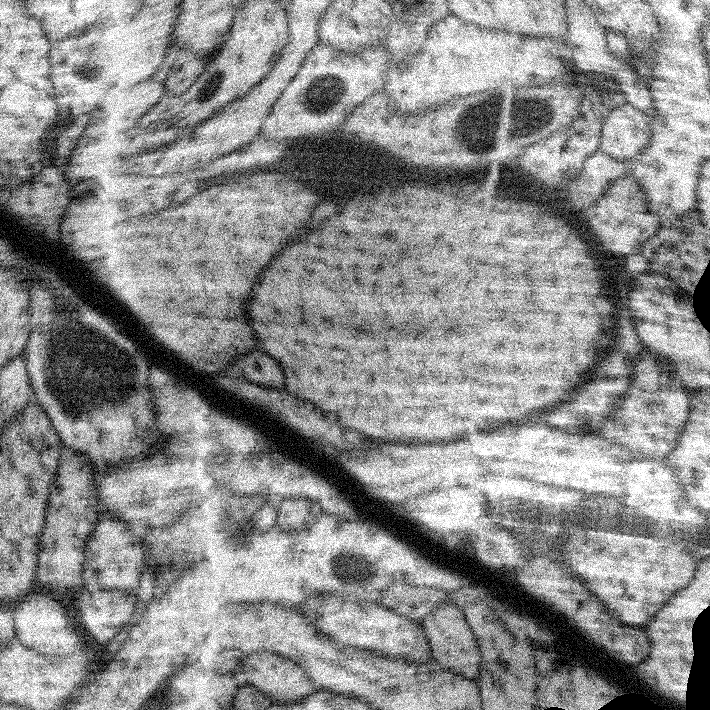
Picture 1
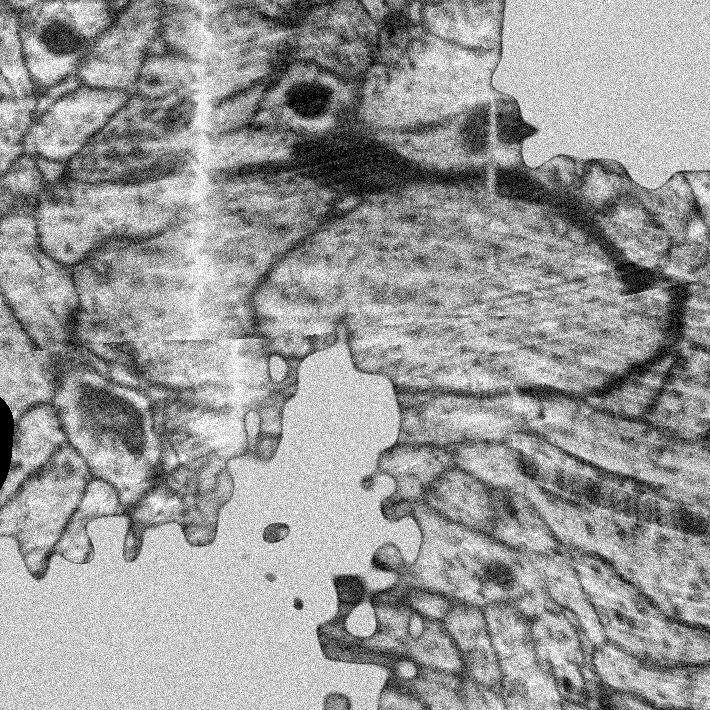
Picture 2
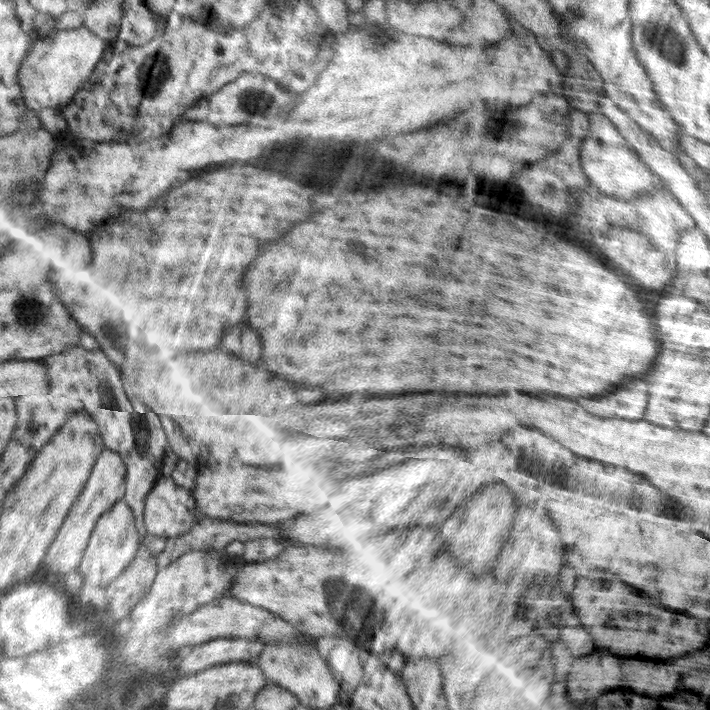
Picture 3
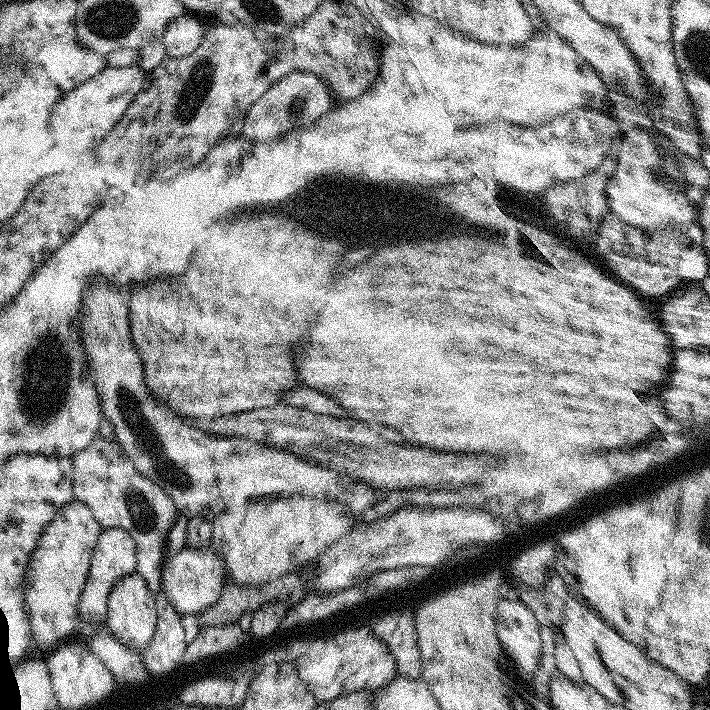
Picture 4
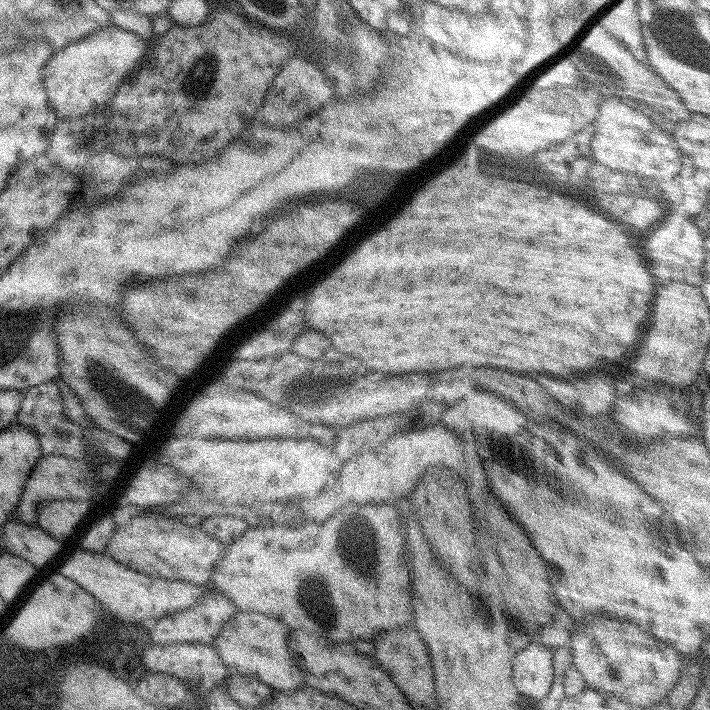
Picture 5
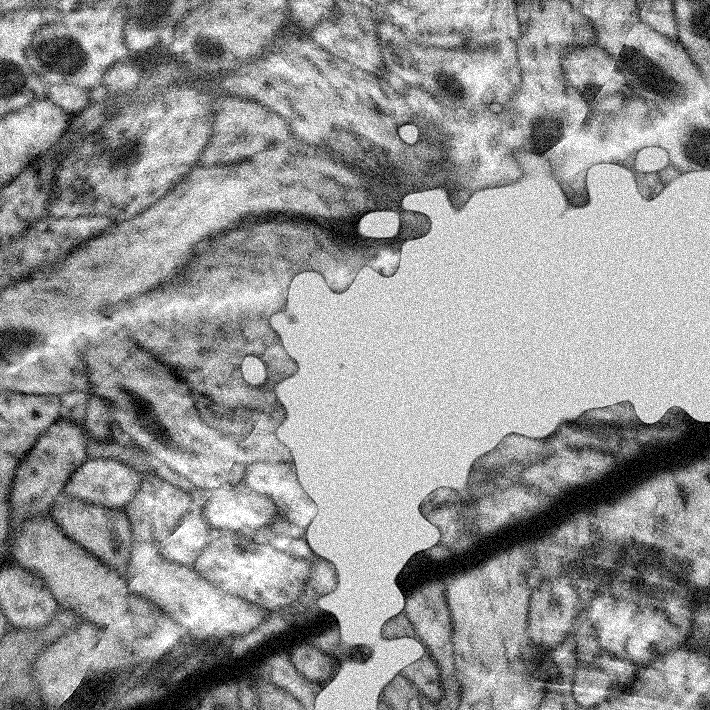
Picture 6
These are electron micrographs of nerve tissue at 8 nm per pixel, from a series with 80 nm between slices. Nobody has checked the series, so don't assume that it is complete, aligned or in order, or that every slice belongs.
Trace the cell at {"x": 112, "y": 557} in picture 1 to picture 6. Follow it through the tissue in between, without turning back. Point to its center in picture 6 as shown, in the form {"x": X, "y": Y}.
{"x": 106, "y": 533}

